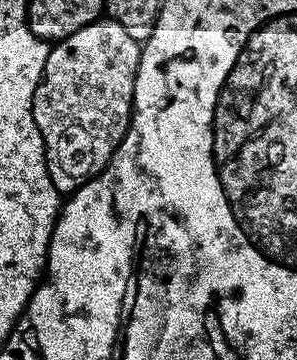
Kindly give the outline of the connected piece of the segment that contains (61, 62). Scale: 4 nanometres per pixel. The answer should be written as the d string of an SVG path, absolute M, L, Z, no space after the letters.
M102 16L79 28L79 32L71 32L50 49L43 76L35 88L33 115L43 136L45 161L51 167L55 188L62 195L72 195L95 177L111 160L115 148L119 148L129 121L133 119L133 93L141 63L141 47L142 43L131 40L130 34L120 24L115 24L115 20Z

